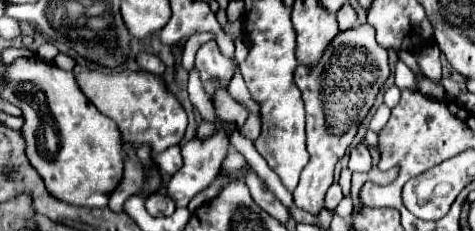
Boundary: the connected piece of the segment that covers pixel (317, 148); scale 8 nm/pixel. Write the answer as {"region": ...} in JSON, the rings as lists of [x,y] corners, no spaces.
{"region":[[[370,24],[338,32],[314,68],[298,64],[294,82],[300,88],[306,106],[306,148],[310,152],[310,162],[304,166],[300,184],[294,190],[294,202],[298,208],[312,214],[318,214],[324,208],[324,194],[332,184],[334,166],[346,154],[360,122],[374,106],[376,96],[388,76],[388,52],[376,44],[374,28]]]}

